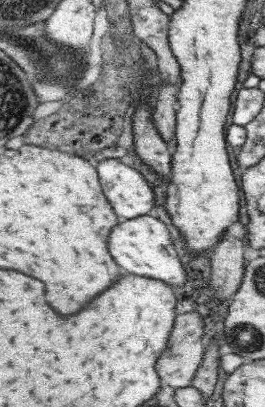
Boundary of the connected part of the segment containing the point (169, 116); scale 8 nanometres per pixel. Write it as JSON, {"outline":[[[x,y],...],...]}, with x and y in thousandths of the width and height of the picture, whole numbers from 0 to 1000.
{"outline":[[[615,201],[600,209],[600,236],[577,292],[589,297],[589,312],[600,314],[626,351],[642,351],[649,342],[668,346],[672,229],[672,209],[642,209],[642,204],[626,209]]]}

